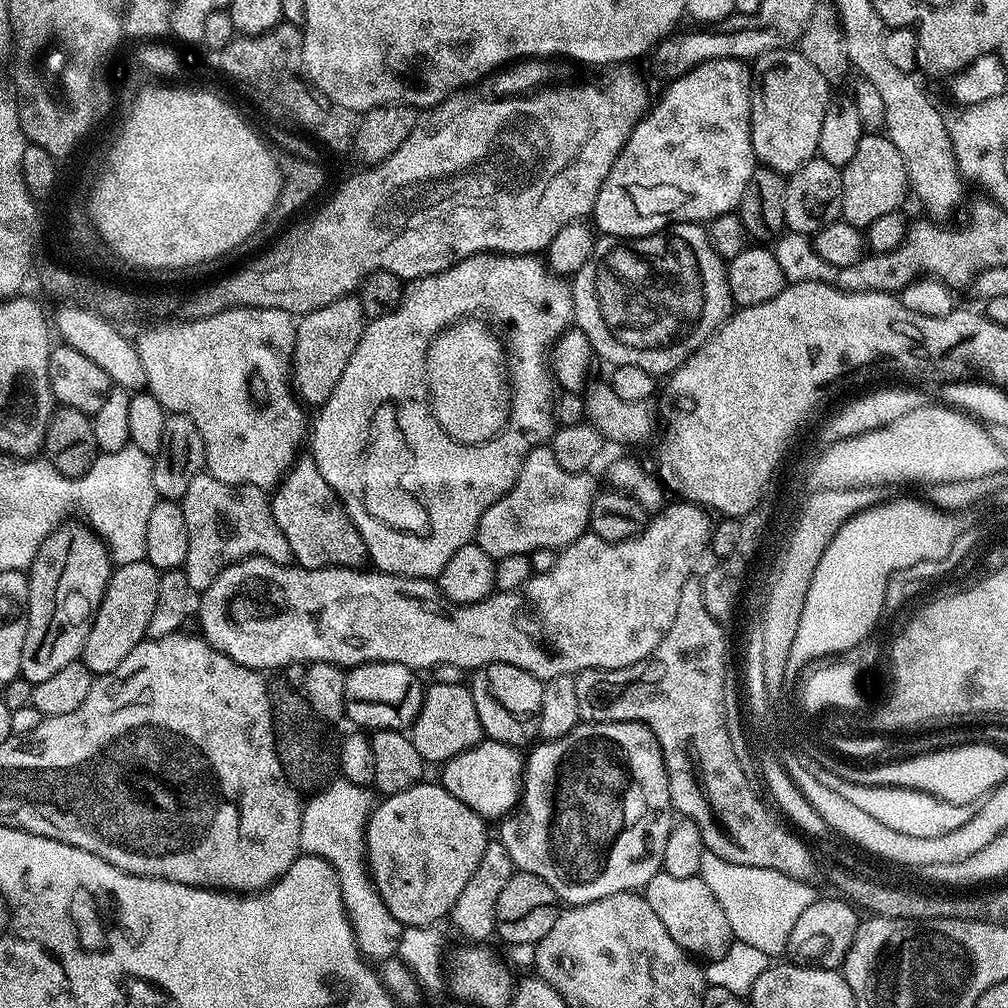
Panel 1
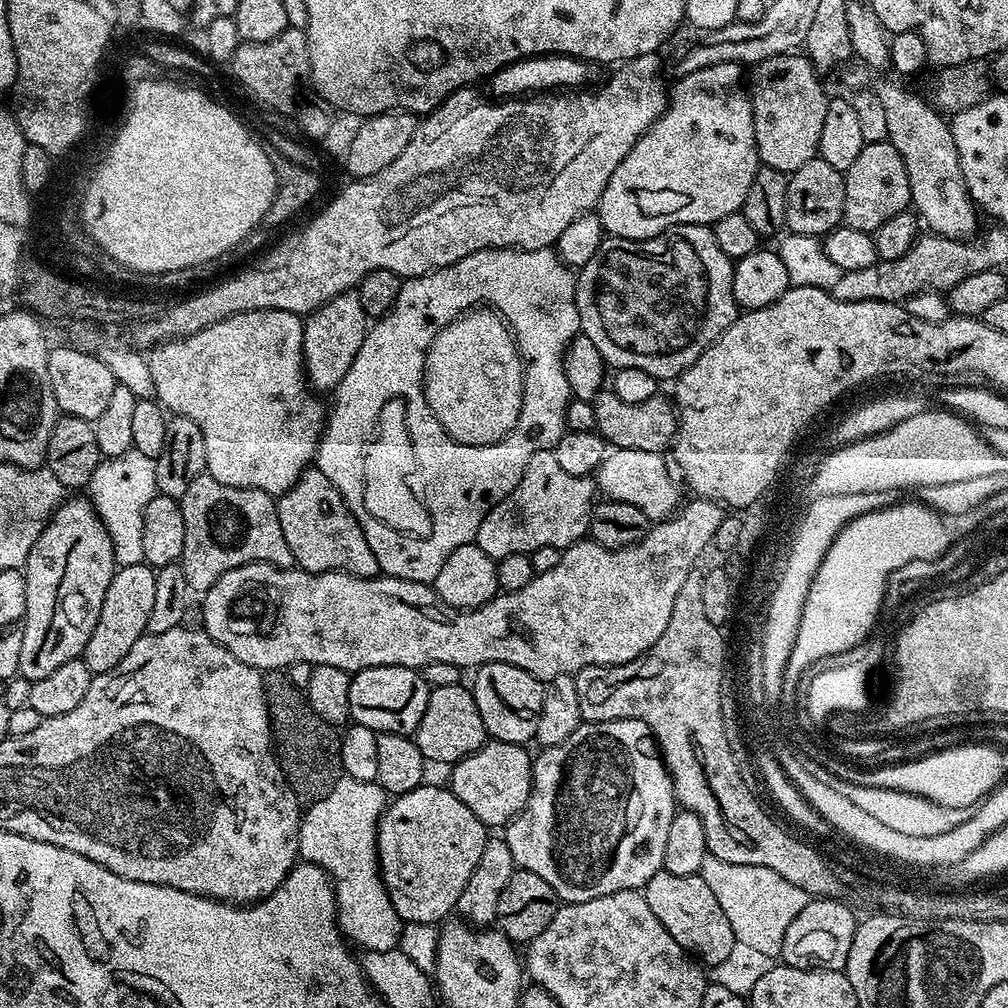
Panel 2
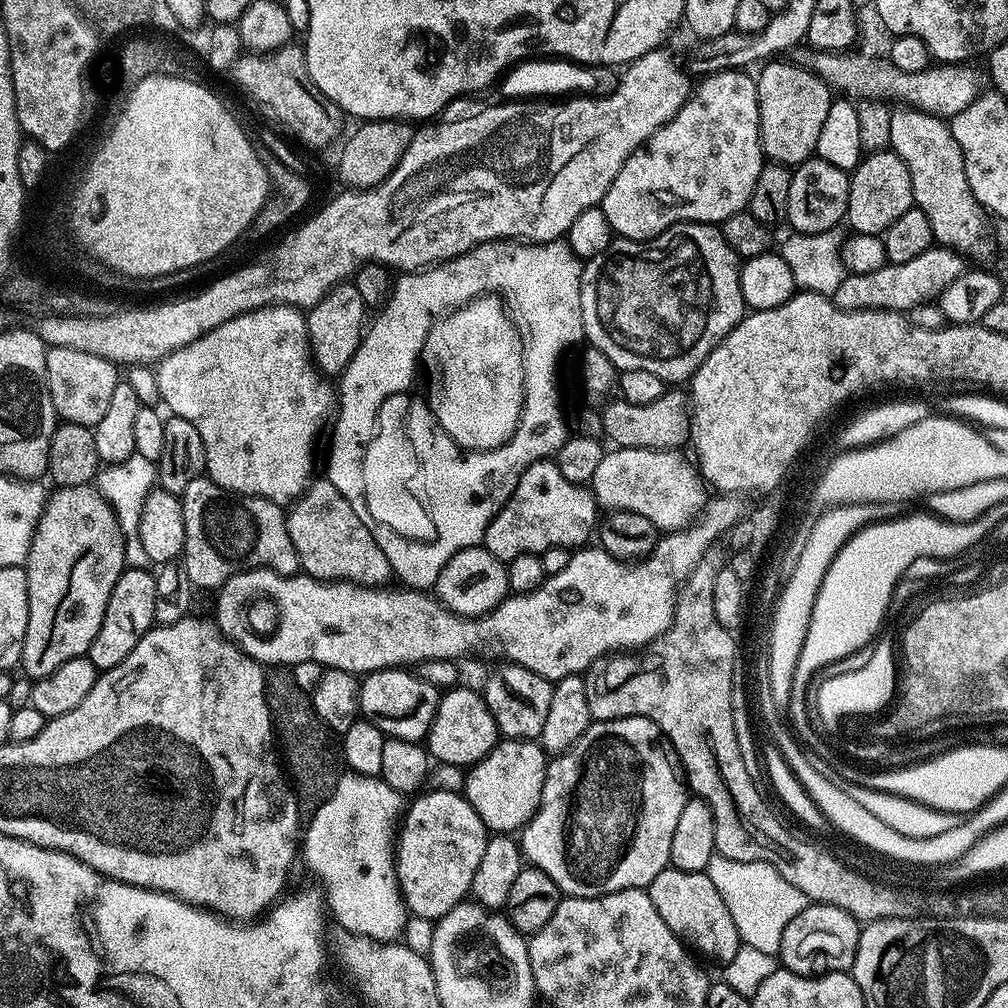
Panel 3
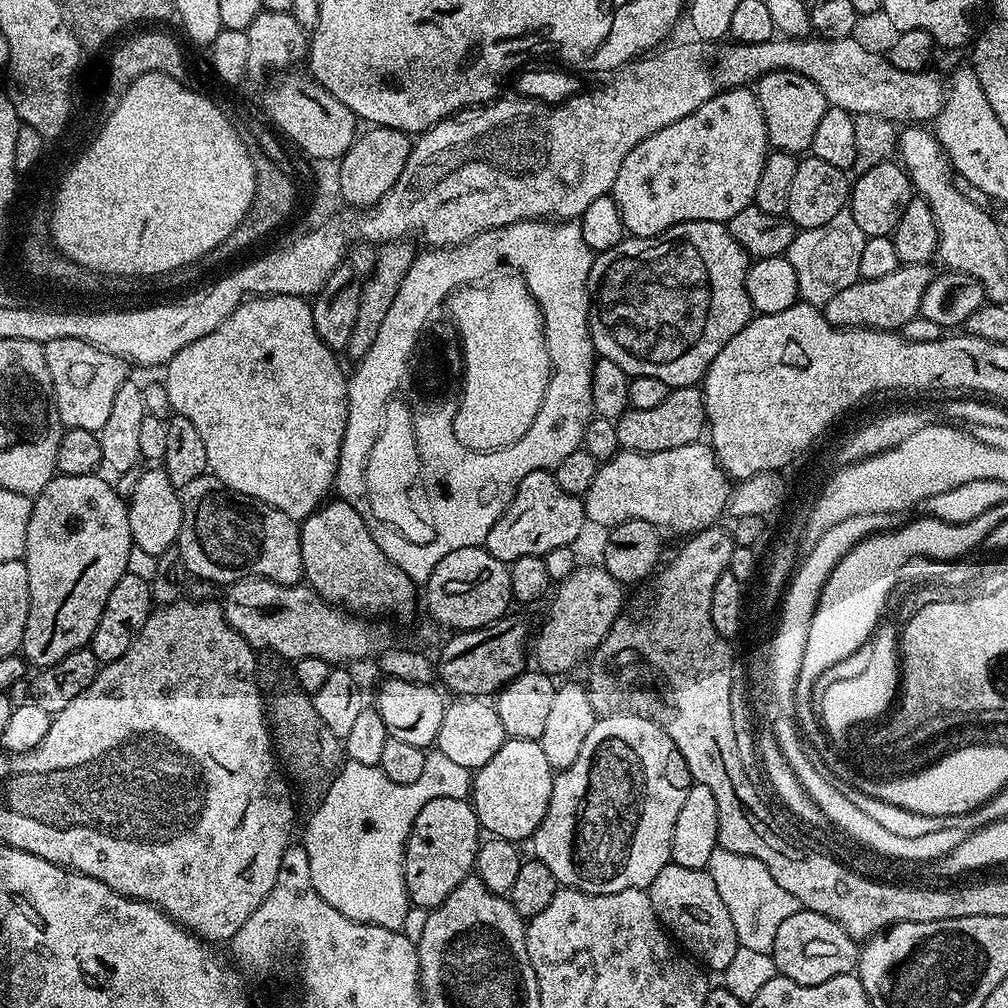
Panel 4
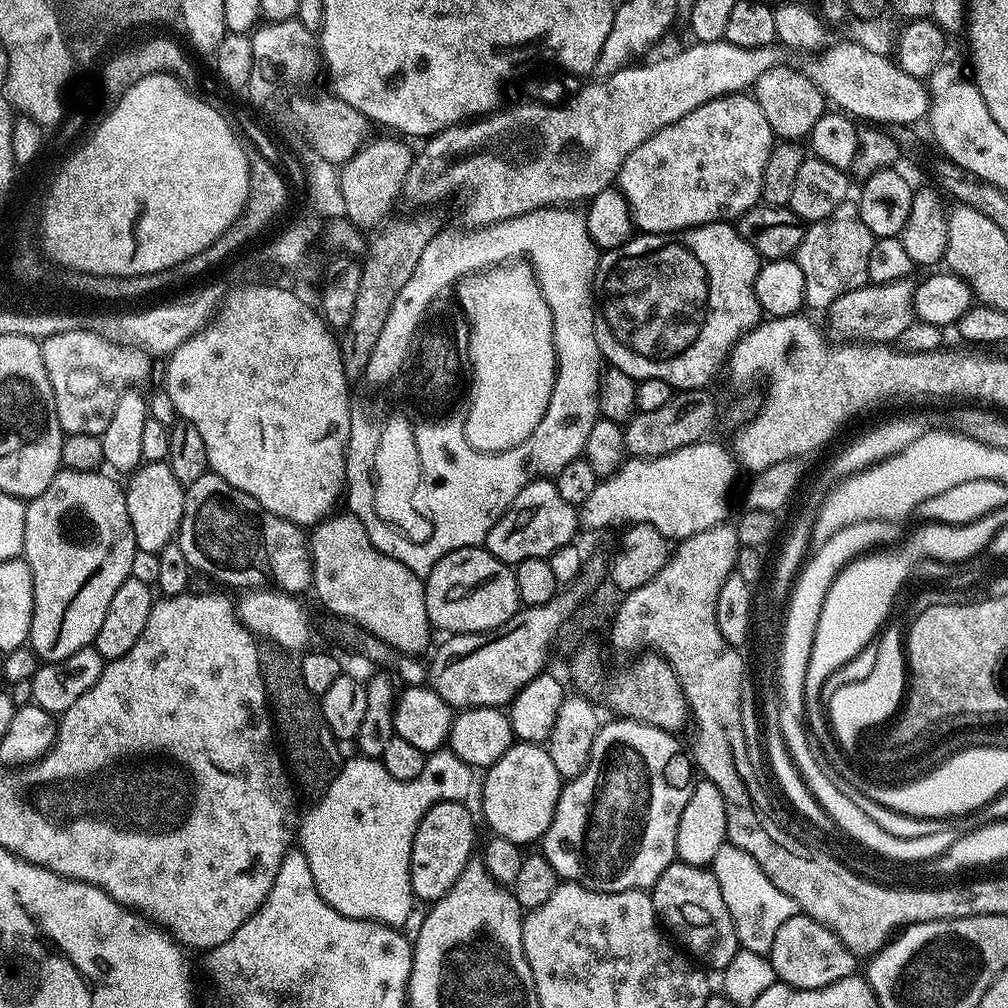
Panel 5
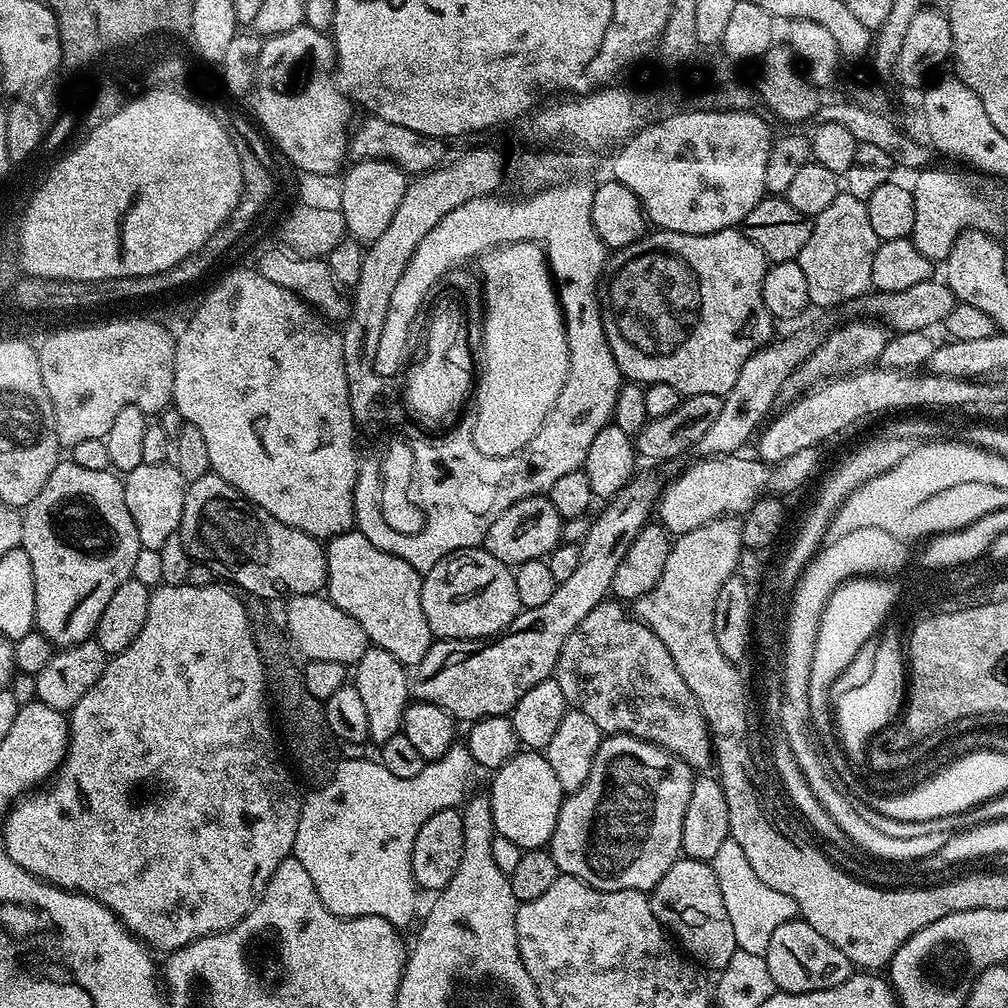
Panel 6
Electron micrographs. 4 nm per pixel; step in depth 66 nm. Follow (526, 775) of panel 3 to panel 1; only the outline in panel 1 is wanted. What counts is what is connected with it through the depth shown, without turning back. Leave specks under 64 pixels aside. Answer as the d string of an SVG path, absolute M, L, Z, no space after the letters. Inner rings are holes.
M483 739L470 750L462 750L454 758L445 760L439 769L438 783L458 802L470 806L485 821L496 822L516 807L524 783L525 757L515 748L497 740Z

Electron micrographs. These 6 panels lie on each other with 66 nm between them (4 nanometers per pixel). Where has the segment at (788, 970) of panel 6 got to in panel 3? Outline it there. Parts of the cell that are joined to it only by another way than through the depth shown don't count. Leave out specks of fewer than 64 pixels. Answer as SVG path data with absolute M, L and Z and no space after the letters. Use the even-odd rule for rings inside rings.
M809 903L802 914L782 930L779 963L791 972L809 978L824 976L827 972L848 972L856 957L861 927L861 921L855 920L846 910L838 910L838 906Z

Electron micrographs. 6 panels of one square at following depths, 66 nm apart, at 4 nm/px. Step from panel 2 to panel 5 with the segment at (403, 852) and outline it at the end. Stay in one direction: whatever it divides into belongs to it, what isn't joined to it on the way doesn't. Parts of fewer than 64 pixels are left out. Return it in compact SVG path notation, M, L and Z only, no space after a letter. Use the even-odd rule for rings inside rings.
M438 802L422 818L414 834L414 846L410 854L410 882L412 894L417 901L435 902L454 886L458 874L473 859L472 839L476 836L476 824L467 803Z

